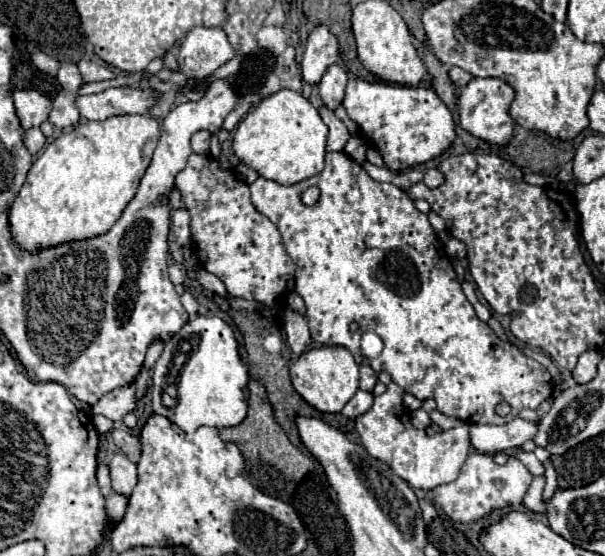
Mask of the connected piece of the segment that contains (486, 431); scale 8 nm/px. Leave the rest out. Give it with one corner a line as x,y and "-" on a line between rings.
520,417
506,425
470,425
470,441
480,453
496,453
520,447
526,441
534,439
536,433
538,423

